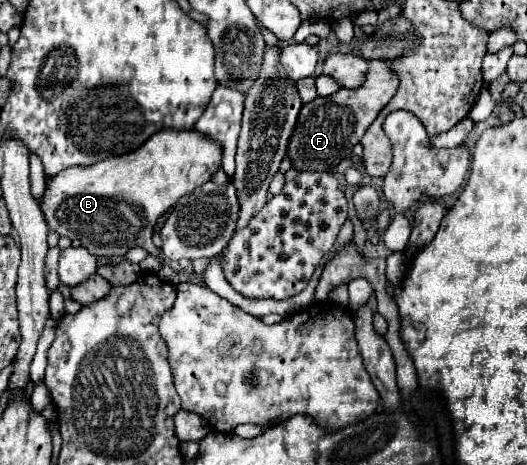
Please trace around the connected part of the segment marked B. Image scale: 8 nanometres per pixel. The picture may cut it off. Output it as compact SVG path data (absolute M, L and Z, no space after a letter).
M161 129L131 153L113 159L103 159L83 169L71 167L55 175L47 183L41 209L51 229L55 229L61 237L79 239L81 245L89 249L95 257L123 257L133 247L143 247L151 255L159 257L159 249L151 241L157 219L165 211L169 211L183 195L211 181L211 177L221 169L221 157L223 145L217 139L205 137L195 129Z

